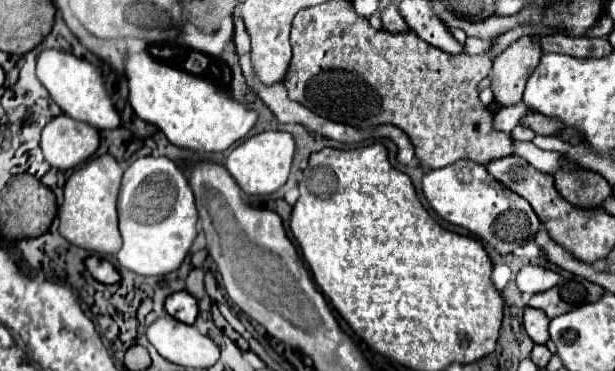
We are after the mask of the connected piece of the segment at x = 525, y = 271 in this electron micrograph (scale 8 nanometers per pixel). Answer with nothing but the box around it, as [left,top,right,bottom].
[518,267,560,295]

